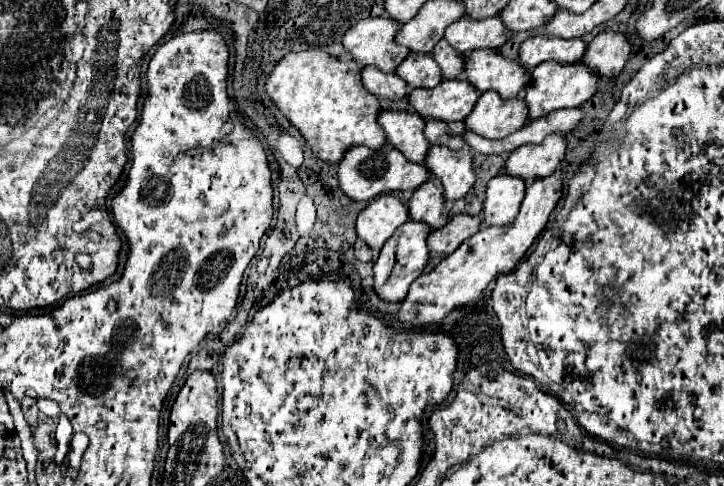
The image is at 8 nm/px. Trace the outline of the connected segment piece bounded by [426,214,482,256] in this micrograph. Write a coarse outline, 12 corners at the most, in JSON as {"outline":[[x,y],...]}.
{"outline":[[468,214],[452,216],[432,230],[428,250],[452,254],[482,220]]}

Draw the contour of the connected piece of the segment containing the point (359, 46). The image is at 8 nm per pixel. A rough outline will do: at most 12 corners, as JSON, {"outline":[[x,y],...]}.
{"outline":[[386,16],[360,20],[342,44],[362,66],[394,72],[410,50]]}

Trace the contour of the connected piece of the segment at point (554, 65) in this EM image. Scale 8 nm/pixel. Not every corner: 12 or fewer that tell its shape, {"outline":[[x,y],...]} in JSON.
{"outline":[[580,62],[532,70],[522,92],[528,118],[576,108],[598,90]]}

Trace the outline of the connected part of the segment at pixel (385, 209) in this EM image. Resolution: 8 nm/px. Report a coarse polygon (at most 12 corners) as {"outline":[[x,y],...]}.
{"outline":[[392,194],[372,200],[356,220],[356,234],[372,250],[408,220]]}

